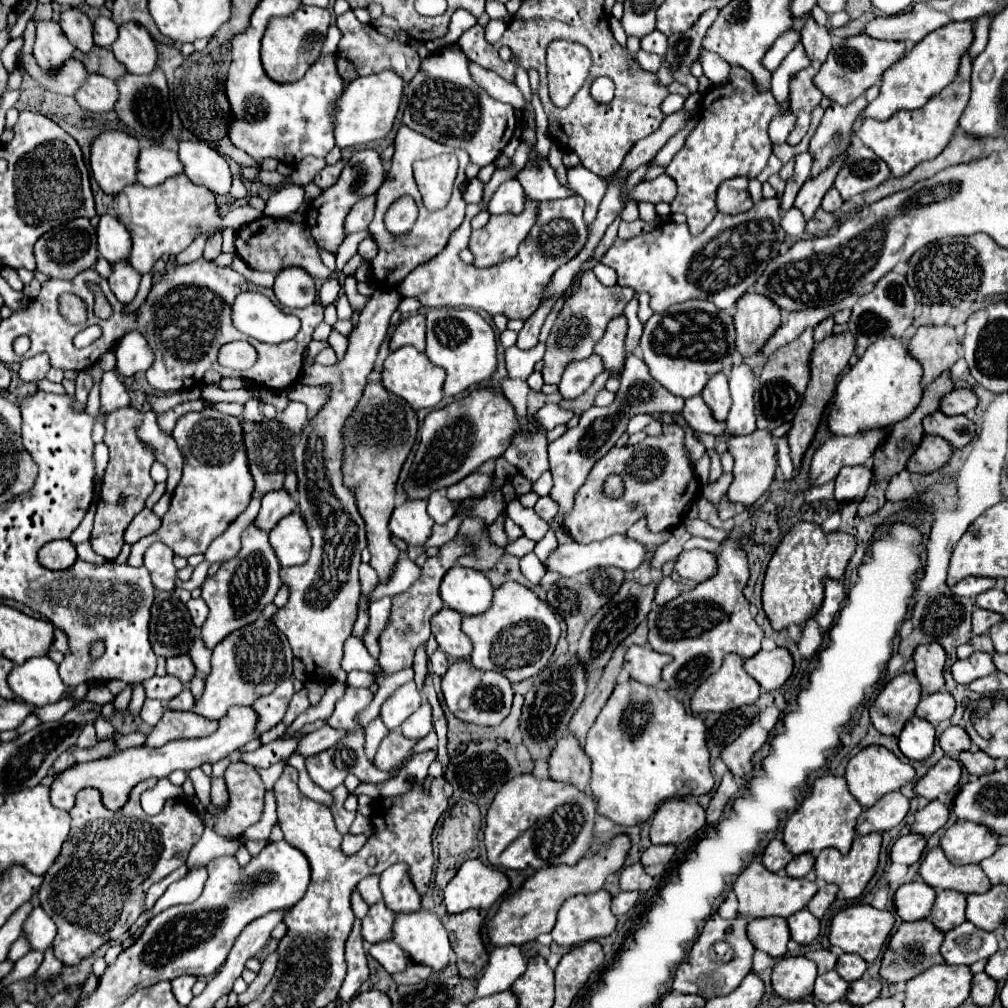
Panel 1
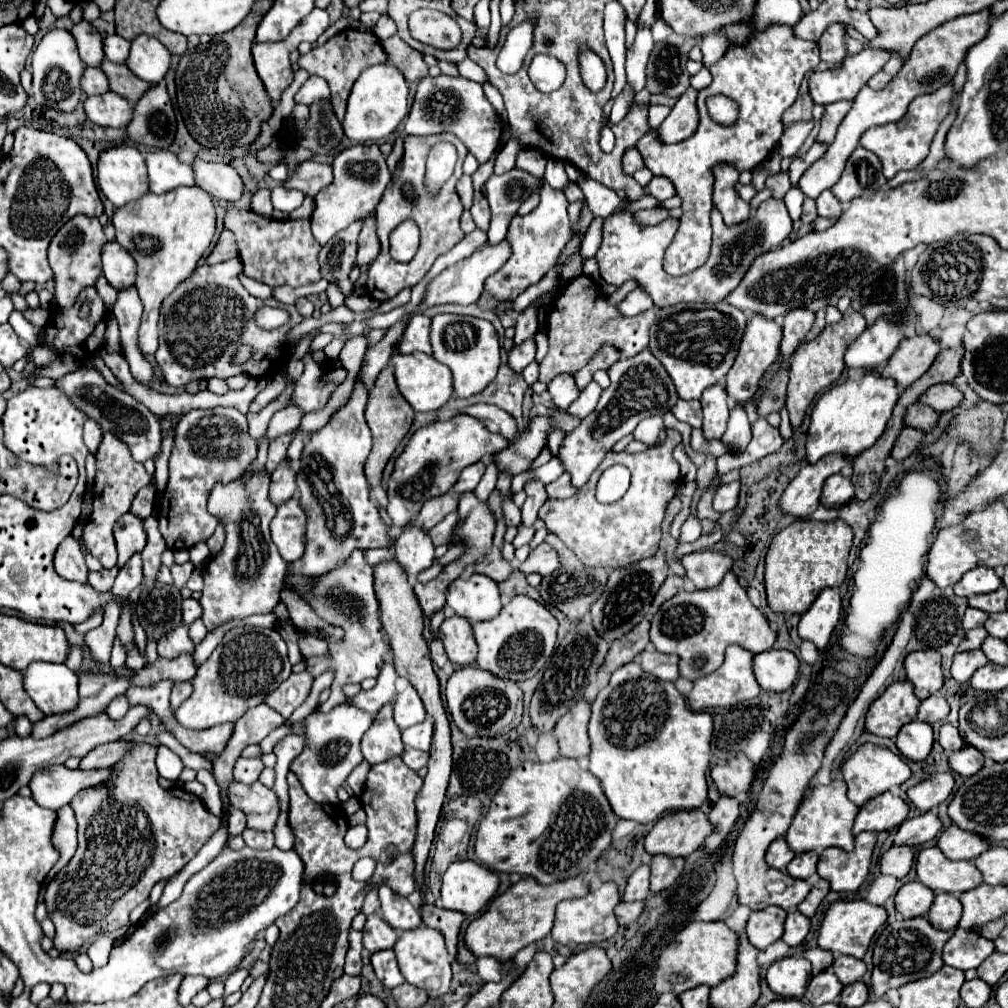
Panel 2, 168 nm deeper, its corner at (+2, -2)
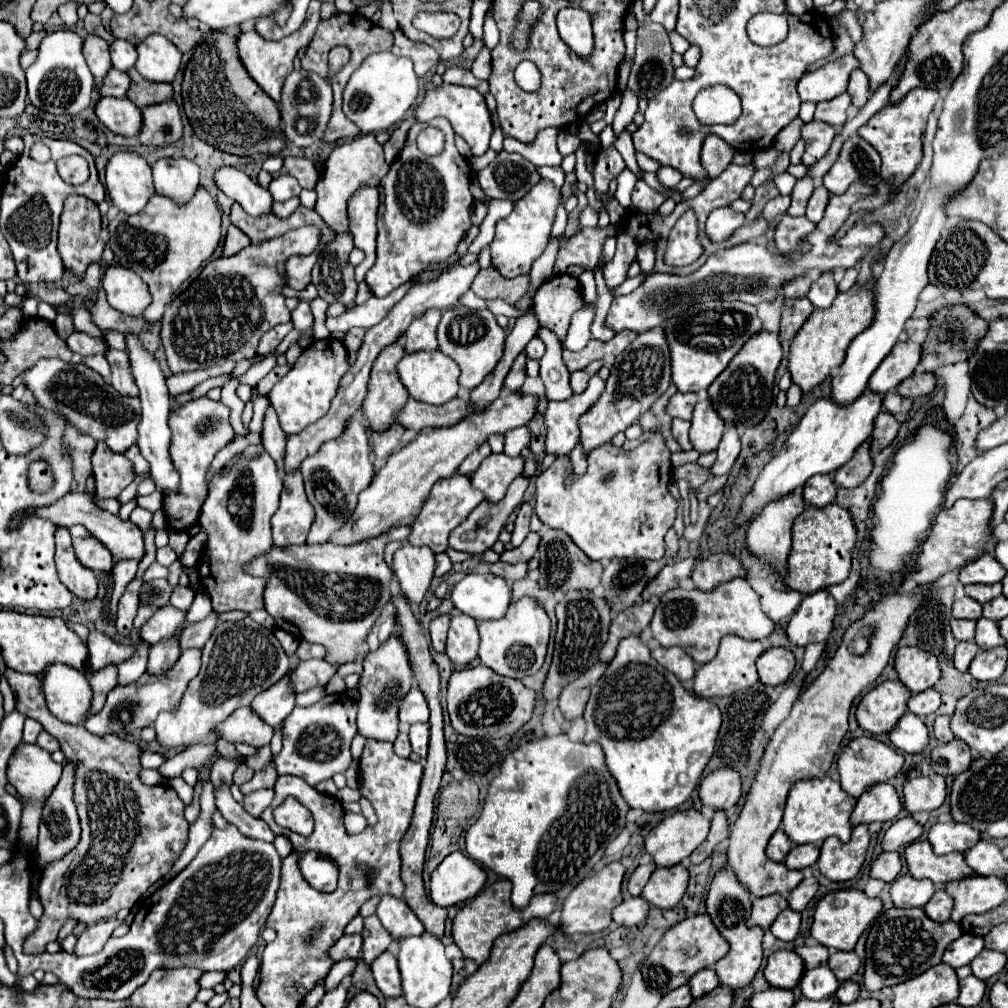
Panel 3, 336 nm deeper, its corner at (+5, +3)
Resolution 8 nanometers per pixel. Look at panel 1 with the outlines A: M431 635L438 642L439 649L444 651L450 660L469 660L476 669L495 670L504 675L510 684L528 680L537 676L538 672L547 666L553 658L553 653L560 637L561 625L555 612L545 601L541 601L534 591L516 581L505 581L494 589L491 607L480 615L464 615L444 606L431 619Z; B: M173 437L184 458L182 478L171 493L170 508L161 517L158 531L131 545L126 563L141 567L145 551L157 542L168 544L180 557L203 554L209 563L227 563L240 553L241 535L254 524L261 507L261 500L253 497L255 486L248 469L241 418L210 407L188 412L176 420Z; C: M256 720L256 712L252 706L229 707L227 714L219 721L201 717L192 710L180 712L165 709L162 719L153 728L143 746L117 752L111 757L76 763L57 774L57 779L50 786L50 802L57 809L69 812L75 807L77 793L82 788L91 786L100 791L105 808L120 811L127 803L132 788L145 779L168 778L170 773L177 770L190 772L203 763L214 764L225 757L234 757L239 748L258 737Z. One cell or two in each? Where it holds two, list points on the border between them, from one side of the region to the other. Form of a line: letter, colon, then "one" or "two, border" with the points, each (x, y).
A: two, border (463, 616), (460, 619), (460, 628), (468, 637), (472, 646), (469, 659)
B: two, border (253, 497), (245, 510), (208, 545), (203, 554)
C: two, border (218, 721), (216, 730), (205, 736), (177, 738), (168, 740), (159, 746), (143, 746)

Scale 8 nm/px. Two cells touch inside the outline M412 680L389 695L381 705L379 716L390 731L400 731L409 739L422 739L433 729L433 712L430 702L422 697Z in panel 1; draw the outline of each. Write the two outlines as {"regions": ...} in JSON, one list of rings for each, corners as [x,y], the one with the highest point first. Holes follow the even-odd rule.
{"regions":[[[[412,680],[389,695],[381,705],[379,716],[390,731],[398,731],[405,719],[417,711],[424,700]]],[[[424,699],[419,709],[414,711],[408,719],[405,719],[400,725],[400,731],[409,739],[422,739],[426,737],[433,729],[433,712],[430,702]]]]}

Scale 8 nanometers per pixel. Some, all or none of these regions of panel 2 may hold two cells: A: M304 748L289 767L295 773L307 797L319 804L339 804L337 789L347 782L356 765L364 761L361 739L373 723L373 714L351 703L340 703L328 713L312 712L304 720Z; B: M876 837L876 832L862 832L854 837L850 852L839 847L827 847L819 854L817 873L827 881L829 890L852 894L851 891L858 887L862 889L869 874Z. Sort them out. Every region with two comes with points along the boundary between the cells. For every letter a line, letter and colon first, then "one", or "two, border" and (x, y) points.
A: one
B: one

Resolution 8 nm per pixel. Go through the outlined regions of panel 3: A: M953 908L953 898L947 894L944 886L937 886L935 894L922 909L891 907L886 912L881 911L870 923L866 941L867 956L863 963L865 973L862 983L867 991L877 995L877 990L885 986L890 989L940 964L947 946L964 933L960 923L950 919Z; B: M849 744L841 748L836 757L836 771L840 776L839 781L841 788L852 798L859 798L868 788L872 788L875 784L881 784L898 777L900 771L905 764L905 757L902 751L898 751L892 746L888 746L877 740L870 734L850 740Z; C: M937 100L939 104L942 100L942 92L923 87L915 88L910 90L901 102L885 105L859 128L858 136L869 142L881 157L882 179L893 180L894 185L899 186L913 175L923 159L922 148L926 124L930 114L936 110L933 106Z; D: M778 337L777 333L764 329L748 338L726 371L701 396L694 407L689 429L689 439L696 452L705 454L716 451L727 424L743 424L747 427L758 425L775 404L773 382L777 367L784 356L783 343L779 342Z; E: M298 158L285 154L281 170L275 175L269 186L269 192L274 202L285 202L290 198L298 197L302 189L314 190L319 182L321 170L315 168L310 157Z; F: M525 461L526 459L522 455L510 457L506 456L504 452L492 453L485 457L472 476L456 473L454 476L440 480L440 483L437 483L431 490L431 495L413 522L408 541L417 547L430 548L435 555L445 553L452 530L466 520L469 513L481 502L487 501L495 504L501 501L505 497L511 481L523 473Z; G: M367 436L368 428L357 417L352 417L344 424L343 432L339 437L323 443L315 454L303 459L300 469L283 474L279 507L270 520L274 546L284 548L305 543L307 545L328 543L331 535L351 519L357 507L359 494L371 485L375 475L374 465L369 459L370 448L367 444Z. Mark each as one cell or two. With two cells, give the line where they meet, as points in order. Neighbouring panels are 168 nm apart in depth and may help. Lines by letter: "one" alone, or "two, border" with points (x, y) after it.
A: two, border (921, 909), (935, 921), (942, 922), (950, 919)
B: one
C: one
D: two, border (704, 395), (708, 398), (725, 425)
E: two, border (277, 174), (293, 176), (301, 189)
F: two, border (470, 477), (470, 485), (483, 495), (484, 500)
G: two, border (300, 469), (303, 488), (314, 512), (313, 521), (305, 538), (306, 542)

